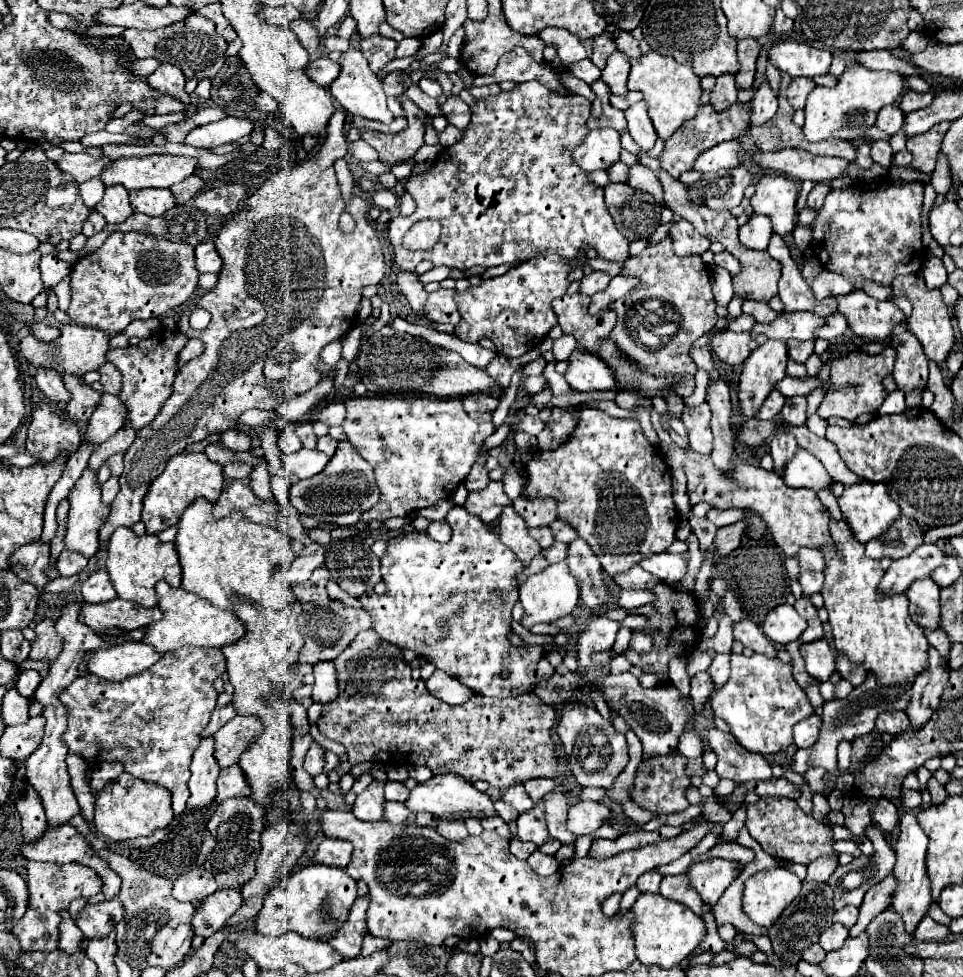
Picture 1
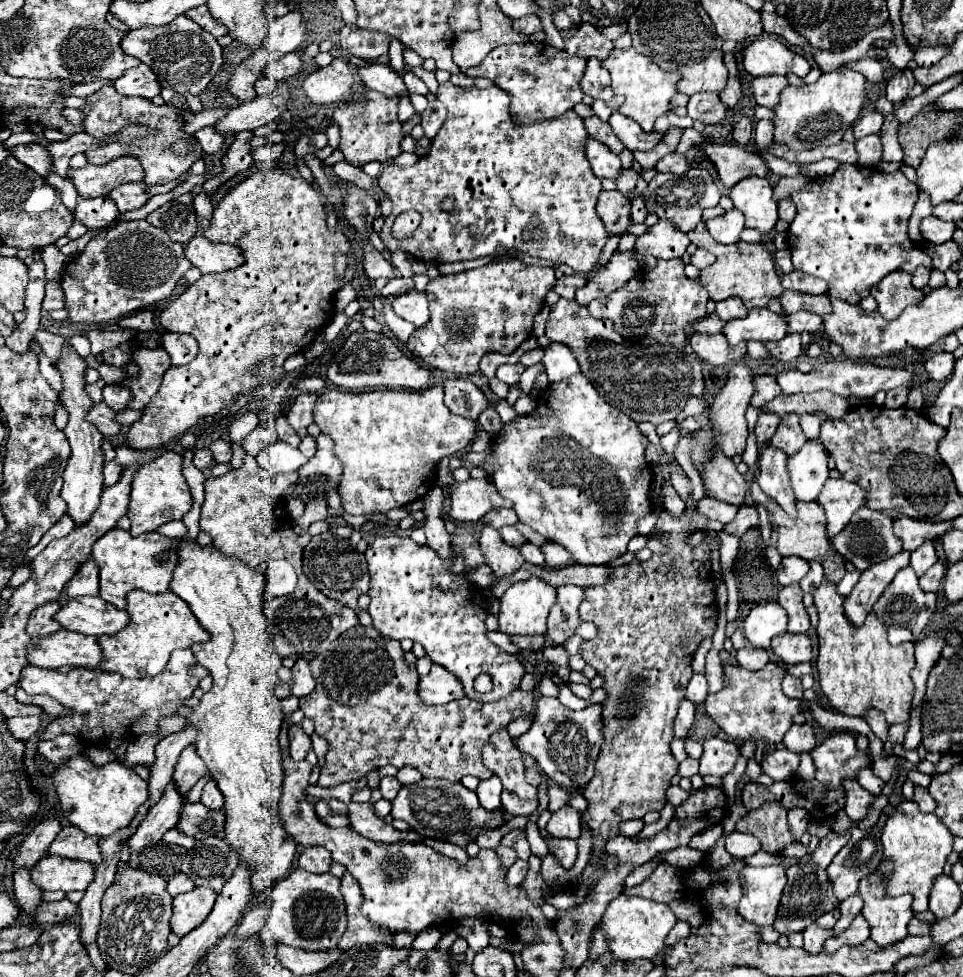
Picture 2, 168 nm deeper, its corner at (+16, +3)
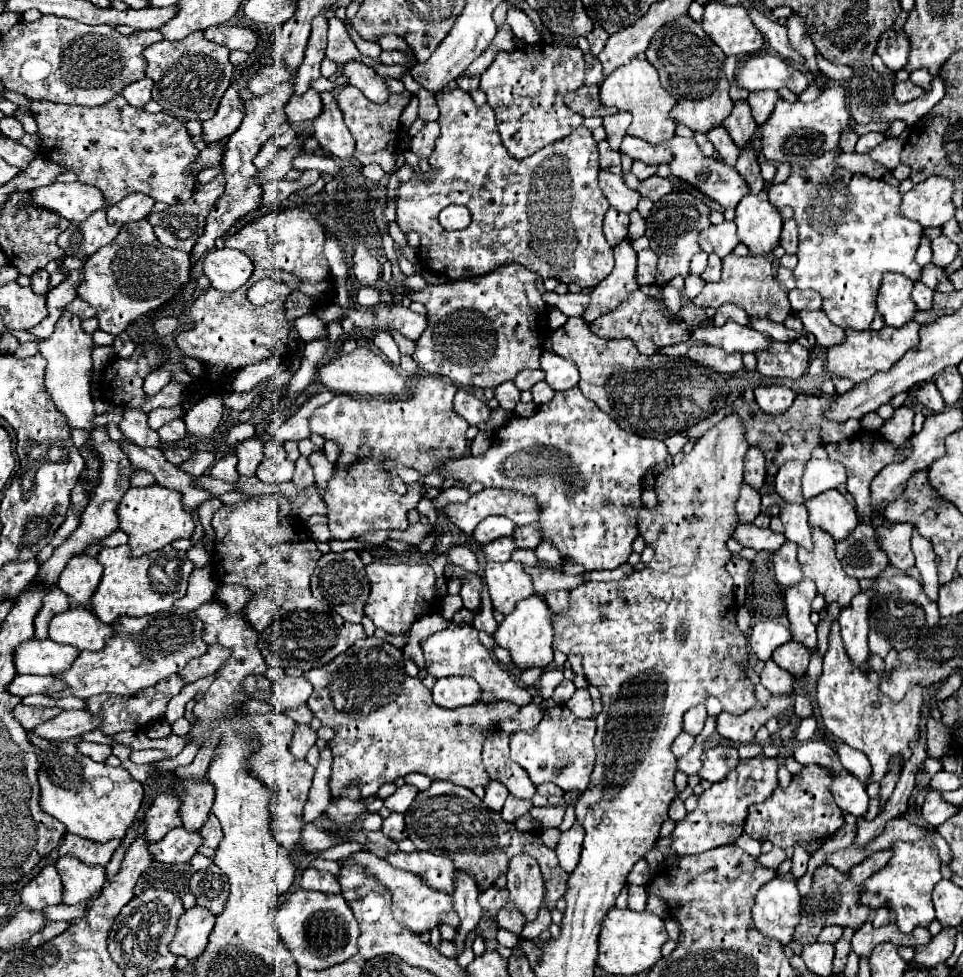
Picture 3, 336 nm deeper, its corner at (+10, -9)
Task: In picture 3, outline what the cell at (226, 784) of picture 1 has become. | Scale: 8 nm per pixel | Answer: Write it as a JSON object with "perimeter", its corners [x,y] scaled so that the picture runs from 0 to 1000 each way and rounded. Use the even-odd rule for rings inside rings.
{"perimeter":[[[218,832],[216,840],[214,840],[212,846],[208,849],[208,855],[210,855],[210,859],[212,859],[210,865],[214,865],[214,867],[218,867],[218,869],[224,869],[224,867],[226,867],[226,863],[231,861],[231,851],[228,851],[228,842],[226,842],[224,834]]]}

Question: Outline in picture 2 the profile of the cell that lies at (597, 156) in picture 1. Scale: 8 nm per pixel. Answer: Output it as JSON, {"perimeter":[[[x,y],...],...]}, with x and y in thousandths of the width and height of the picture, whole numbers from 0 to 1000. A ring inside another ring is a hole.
{"perimeter":[[[609,140],[609,146],[606,146],[606,159],[613,167],[613,173],[619,181],[623,183],[640,183],[642,177],[644,177],[644,163],[640,157],[636,157],[627,146],[615,142],[615,140]]]}

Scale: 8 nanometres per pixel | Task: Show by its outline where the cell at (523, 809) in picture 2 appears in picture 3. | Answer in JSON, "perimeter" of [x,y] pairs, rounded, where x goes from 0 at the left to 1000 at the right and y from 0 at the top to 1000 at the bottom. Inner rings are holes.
{"perimeter":[[[552,826],[550,834],[565,846],[579,846],[586,838],[586,826]]]}

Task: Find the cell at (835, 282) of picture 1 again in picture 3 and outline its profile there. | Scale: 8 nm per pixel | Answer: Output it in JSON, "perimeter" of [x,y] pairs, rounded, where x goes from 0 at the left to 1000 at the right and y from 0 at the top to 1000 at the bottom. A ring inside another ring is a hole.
{"perimeter":[[[822,296],[818,298],[818,306],[820,306],[820,314],[825,320],[831,320],[835,316],[852,316],[854,314],[854,304],[847,298],[831,298],[831,296]]]}

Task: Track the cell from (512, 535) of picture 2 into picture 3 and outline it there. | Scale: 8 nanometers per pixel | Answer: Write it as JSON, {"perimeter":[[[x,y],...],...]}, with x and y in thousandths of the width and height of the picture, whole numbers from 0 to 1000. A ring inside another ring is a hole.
{"perimeter":[[[521,550],[521,552],[515,552],[511,556],[501,558],[501,566],[505,568],[505,572],[517,574],[517,576],[525,576],[534,562],[536,562],[536,558],[534,558],[532,550]]]}

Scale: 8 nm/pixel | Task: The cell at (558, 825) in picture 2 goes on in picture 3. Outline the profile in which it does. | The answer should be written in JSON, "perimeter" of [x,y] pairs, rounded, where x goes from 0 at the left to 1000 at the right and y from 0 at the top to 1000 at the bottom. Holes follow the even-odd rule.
{"perimeter":[[[596,842],[590,851],[584,853],[582,863],[577,867],[577,875],[582,881],[582,887],[588,894],[594,894],[596,887],[600,885],[602,879],[602,871],[604,871],[604,859],[606,859],[606,851],[602,842]]]}

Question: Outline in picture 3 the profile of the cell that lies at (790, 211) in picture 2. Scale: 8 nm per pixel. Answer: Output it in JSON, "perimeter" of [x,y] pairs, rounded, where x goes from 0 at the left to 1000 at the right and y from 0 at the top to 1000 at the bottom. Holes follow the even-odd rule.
{"perimeter":[[[825,224],[814,226],[814,234],[812,234],[812,241],[810,241],[810,251],[814,253],[814,257],[818,261],[825,261],[827,253],[829,253],[829,236],[827,236]],[[814,234],[820,234],[820,236],[814,236]]]}

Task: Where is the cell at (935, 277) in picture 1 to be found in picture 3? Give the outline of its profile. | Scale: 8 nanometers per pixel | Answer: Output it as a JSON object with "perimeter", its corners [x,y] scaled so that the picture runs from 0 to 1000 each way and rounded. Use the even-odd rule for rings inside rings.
{"perimeter":[[[949,290],[947,308],[949,308],[951,316],[955,316],[955,318],[966,318],[966,316],[968,316],[968,296],[964,296],[964,294],[957,292],[957,290]]]}

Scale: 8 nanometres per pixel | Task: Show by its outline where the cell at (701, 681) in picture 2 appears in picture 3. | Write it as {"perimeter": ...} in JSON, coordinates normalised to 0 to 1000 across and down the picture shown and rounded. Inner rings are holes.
{"perimeter":[[[719,724],[712,732],[710,732],[710,748],[717,750],[717,752],[725,752],[731,744],[731,738],[733,738],[733,724]]]}

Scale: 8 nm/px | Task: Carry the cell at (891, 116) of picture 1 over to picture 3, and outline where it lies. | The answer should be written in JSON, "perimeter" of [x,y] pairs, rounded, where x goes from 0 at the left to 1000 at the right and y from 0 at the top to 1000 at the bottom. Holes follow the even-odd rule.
{"perimeter":[[[901,136],[901,138],[895,138],[889,146],[889,155],[891,157],[903,157],[910,148],[914,148],[918,144],[918,138],[916,136]]]}

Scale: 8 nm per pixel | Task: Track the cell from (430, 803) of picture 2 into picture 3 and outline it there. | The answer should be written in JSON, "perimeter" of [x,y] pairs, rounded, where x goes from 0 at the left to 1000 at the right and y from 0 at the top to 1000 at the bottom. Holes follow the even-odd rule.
{"perimeter":[[[451,799],[447,808],[436,810],[426,828],[422,830],[422,851],[434,871],[467,875],[476,892],[486,894],[494,902],[498,912],[509,910],[519,896],[525,896],[528,883],[534,875],[546,873],[559,881],[561,892],[565,896],[567,930],[573,932],[577,928],[577,922],[588,914],[590,894],[582,889],[577,873],[563,863],[561,853],[538,851],[536,844],[525,842],[517,830],[503,828],[501,818],[496,818],[484,806],[476,806],[467,799]]]}

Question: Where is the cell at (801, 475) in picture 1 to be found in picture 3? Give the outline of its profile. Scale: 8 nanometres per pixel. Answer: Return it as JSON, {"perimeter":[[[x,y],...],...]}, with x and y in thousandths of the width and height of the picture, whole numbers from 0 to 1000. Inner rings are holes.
{"perimeter":[[[841,470],[841,474],[837,474],[835,488],[833,488],[835,511],[843,511],[860,501],[870,501],[872,496],[879,494],[879,490],[881,488],[879,488],[876,476],[862,470],[858,472]]]}

